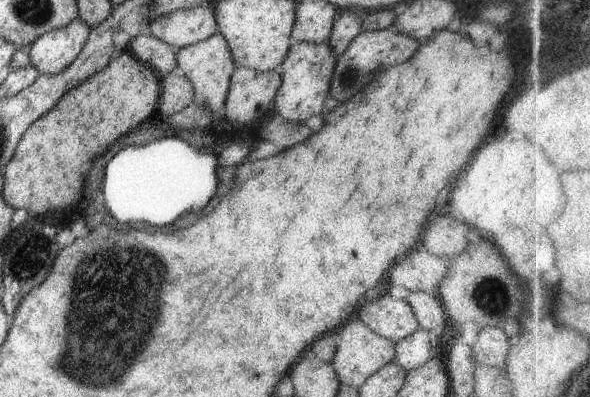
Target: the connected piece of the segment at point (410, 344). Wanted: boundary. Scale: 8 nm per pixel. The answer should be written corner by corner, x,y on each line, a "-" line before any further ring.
419,327
412,335
396,342
393,362
406,372
424,366
441,349
439,338
434,332

